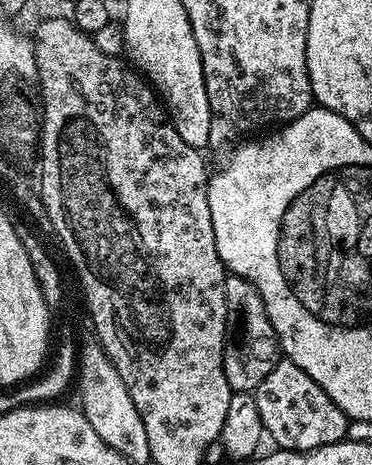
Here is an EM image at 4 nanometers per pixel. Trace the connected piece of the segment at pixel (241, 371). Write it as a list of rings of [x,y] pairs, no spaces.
[[[226,276],[223,295],[227,299],[223,371],[234,393],[253,393],[259,383],[271,375],[278,361],[282,360],[281,344],[277,341],[277,332],[267,315],[267,307],[250,281],[242,277]]]

